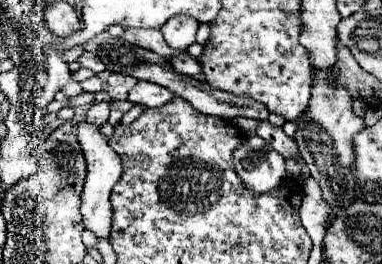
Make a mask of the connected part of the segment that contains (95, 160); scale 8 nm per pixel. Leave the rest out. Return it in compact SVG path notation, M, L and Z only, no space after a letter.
M87 119L77 123L77 139L81 143L85 161L87 161L87 179L85 179L85 187L83 187L83 195L81 195L81 215L83 215L83 223L85 229L93 231L97 237L107 237L111 231L111 205L109 205L109 195L113 185L121 179L123 173L123 165L121 159L115 155L115 151L109 145L109 139L101 133L99 125L89 123Z

